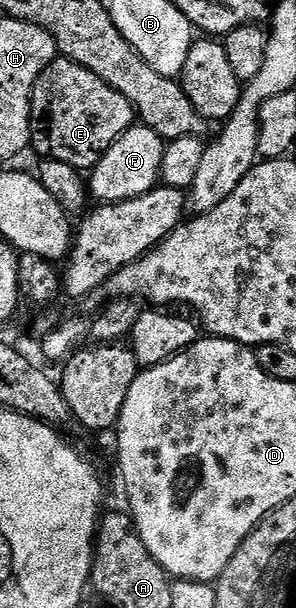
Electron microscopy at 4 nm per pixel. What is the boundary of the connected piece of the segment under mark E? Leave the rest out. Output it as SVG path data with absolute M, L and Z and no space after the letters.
M57 59L44 68L32 89L30 145L33 150L36 148L41 153L41 158L60 160L79 171L91 171L100 162L102 155L110 151L112 144L127 129L131 129L136 120L136 111L126 99L126 95L102 83L102 79L98 79L98 75L94 75L86 67L67 59Z

